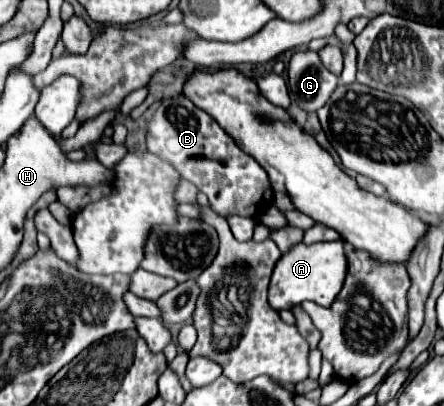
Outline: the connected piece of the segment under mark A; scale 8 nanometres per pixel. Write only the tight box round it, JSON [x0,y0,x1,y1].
[269,241,347,309]

